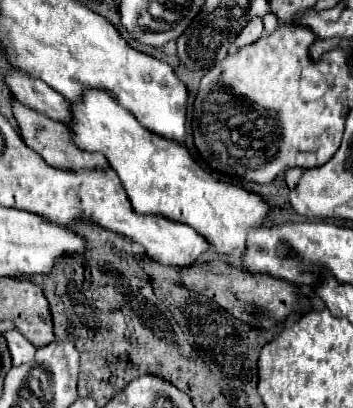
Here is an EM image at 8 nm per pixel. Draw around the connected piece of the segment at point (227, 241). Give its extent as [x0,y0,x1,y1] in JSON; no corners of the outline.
[70,90,268,258]

